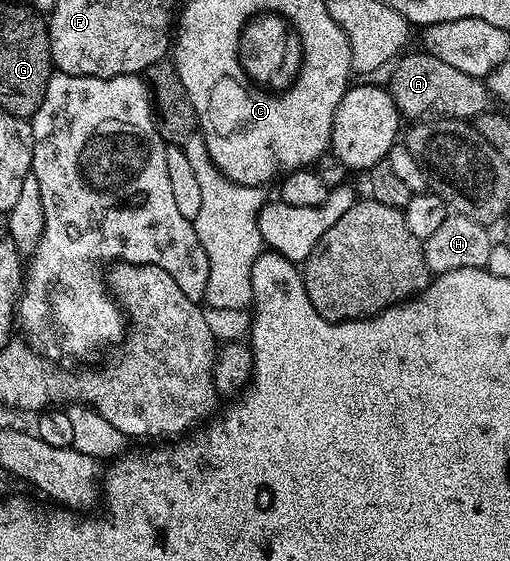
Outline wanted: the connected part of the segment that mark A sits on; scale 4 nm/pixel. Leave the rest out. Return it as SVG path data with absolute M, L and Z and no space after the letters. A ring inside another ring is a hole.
M423 51L409 52L395 62L390 92L401 118L424 119L437 109L437 114L448 119L474 119L489 108L490 89L481 78L471 77L450 63L442 63L434 55ZM409 56L409 57L408 57Z

